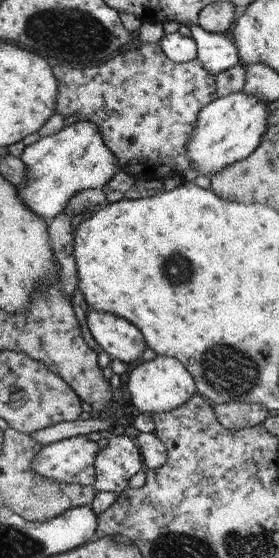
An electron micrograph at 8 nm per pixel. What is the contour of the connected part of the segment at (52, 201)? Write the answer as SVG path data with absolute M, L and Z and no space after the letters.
M74 122L53 136L41 137L38 142L23 149L20 160L26 166L26 186L16 188L16 192L28 210L32 210L36 216L40 216L48 223L58 214L64 213L72 196L87 189L104 189L105 185L114 178L114 174L118 172L116 158L106 148L100 136L100 130L92 122Z

